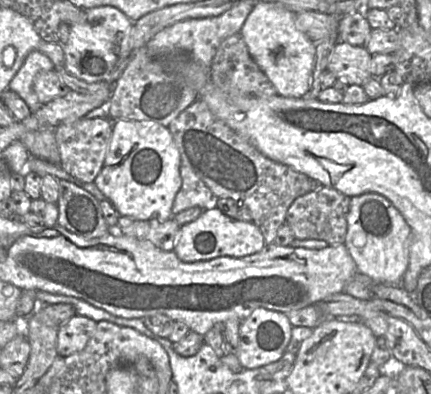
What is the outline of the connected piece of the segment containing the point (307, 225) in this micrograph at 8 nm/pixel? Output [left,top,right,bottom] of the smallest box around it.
[286,187,351,245]

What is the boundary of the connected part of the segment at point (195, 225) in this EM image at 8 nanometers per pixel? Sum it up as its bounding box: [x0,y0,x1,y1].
[174,206,266,262]

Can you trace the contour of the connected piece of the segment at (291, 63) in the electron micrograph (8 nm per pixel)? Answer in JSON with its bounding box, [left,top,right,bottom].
[240,2,316,98]

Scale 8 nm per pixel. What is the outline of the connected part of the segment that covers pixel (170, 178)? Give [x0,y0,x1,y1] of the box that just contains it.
[95,120,182,221]

